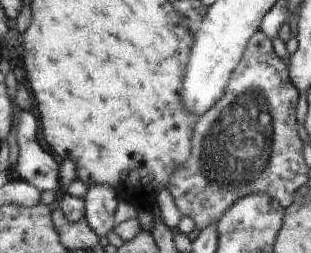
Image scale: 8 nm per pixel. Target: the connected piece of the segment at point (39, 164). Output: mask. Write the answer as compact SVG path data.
M21 109L20 122L17 127L19 144L19 162L17 171L21 179L35 185L40 191L63 191L61 164L52 153L48 153L38 141L38 117L30 111Z

